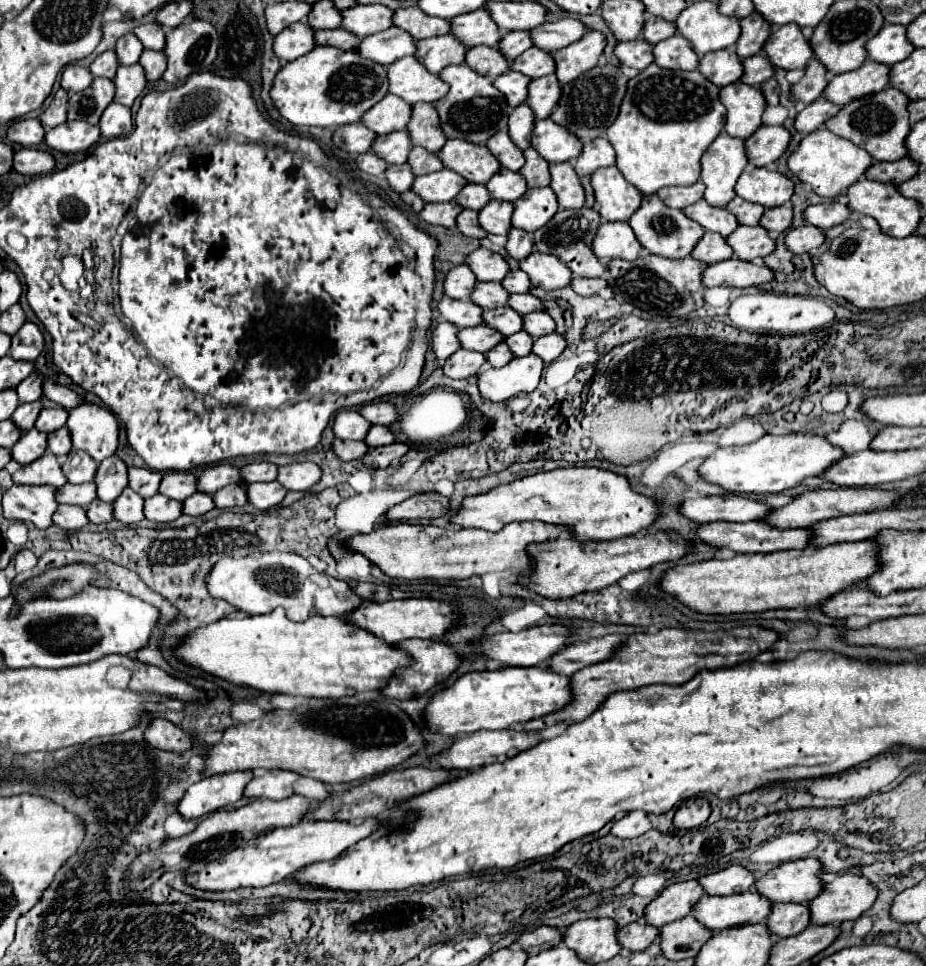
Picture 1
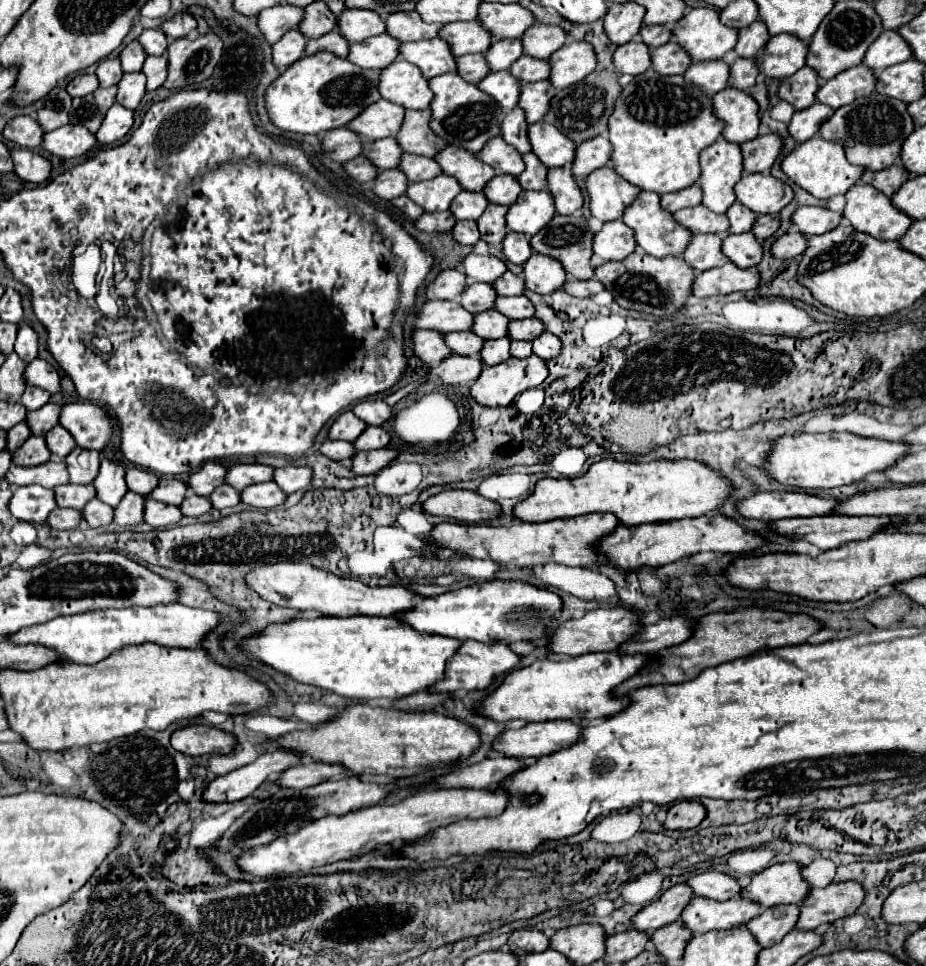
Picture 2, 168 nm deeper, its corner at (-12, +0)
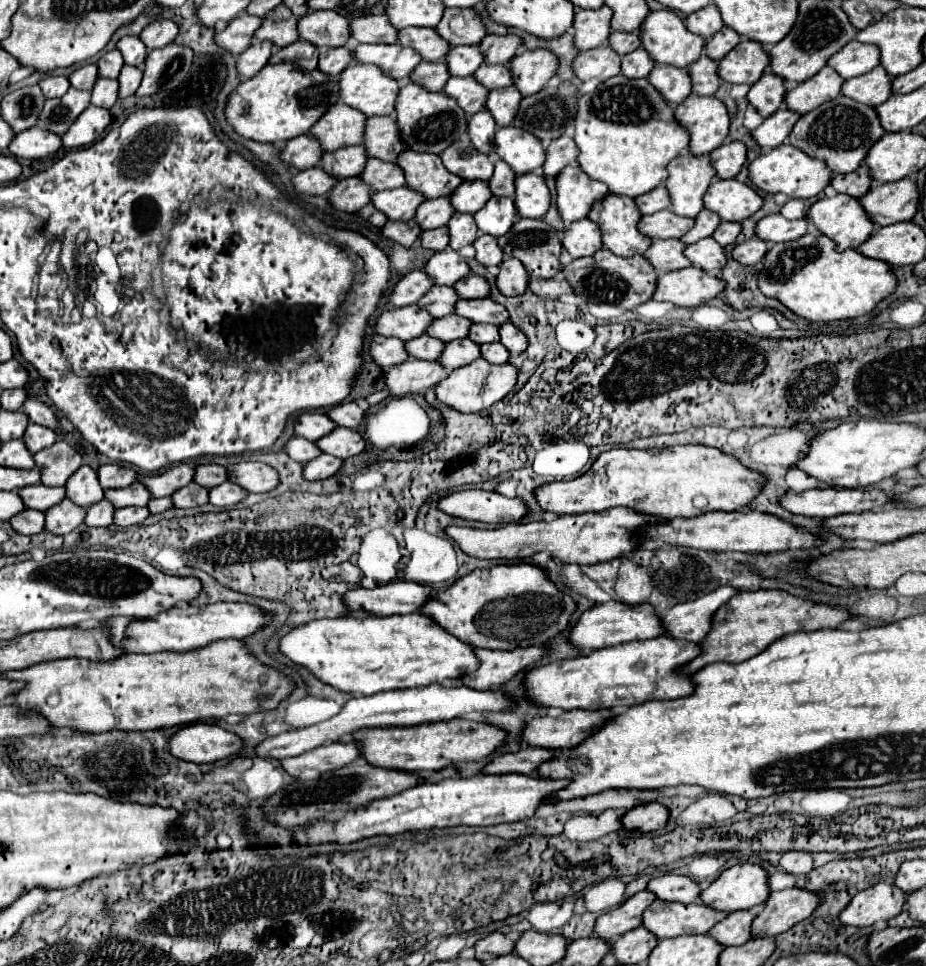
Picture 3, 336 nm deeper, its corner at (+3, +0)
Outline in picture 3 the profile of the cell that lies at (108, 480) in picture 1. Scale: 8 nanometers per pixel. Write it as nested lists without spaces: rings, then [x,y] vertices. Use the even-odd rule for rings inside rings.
[[[85,464],[81,466],[81,470],[77,470],[77,474],[73,474],[73,478],[69,478],[69,482],[65,484],[65,492],[67,498],[81,508],[103,500],[103,488],[99,484],[99,478],[95,470]]]

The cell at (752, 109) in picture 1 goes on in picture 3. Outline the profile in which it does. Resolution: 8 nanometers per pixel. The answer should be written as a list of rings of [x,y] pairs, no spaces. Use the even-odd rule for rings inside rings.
[[[687,96],[675,108],[675,120],[689,132],[689,152],[697,156],[719,148],[729,132],[727,108],[713,96]]]

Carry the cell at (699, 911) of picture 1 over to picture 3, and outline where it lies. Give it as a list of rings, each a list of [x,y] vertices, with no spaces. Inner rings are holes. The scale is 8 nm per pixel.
[[[655,900],[643,914],[643,924],[649,932],[661,938],[675,938],[683,934],[705,934],[725,918],[725,912],[711,910],[703,902],[677,904]]]

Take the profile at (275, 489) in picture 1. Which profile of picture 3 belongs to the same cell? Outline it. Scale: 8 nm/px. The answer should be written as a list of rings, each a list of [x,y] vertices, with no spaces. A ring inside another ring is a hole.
[[[223,482],[221,486],[209,488],[209,504],[219,508],[231,508],[237,502],[241,502],[247,496],[247,492],[231,482]]]

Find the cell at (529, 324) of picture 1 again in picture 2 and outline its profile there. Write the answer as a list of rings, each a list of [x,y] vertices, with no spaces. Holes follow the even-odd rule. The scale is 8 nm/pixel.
[[[532,316],[532,318],[522,318],[522,320],[510,320],[510,328],[508,328],[508,336],[514,340],[532,340],[536,338],[536,334],[544,332],[544,322],[540,322],[540,318]]]

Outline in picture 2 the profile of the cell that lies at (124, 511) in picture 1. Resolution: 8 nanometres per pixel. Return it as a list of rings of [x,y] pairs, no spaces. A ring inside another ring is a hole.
[[[126,492],[122,502],[114,510],[114,522],[118,526],[136,526],[144,522],[144,496]]]

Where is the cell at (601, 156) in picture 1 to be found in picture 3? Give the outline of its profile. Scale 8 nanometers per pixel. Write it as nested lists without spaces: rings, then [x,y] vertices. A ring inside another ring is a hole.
[[[561,136],[547,146],[547,158],[543,164],[543,172],[547,176],[557,176],[565,166],[573,164],[575,160],[577,160],[577,146],[573,138]]]

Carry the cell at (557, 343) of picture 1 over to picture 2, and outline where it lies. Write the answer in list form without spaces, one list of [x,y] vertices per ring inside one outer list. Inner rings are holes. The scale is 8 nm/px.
[[[550,332],[540,334],[536,340],[532,340],[532,346],[534,346],[534,354],[544,360],[550,360],[560,354],[560,338],[556,338]]]

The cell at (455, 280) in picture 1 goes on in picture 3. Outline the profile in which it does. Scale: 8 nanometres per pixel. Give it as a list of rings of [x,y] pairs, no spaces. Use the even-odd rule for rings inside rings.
[[[423,270],[409,272],[393,286],[393,290],[389,294],[389,304],[397,306],[397,308],[409,306],[409,304],[417,302],[431,286],[433,286],[433,282]]]

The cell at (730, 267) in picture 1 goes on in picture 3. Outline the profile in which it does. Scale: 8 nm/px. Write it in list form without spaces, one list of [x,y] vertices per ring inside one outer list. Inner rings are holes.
[[[683,268],[669,274],[661,274],[653,300],[671,302],[679,308],[693,308],[709,302],[725,288],[725,282],[705,274],[699,268]]]

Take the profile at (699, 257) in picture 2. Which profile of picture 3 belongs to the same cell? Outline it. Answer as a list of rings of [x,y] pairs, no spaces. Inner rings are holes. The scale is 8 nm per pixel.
[[[653,240],[649,250],[645,250],[645,260],[651,262],[651,266],[657,270],[657,274],[671,272],[671,270],[681,270],[691,266],[691,262],[683,256],[685,244],[681,240]]]

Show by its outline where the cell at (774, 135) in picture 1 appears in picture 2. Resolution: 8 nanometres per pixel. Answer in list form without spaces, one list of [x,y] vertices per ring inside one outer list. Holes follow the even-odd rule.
[[[770,132],[766,136],[758,136],[754,140],[744,142],[740,148],[744,154],[744,170],[766,172],[772,168],[772,164],[782,152],[782,138]]]

